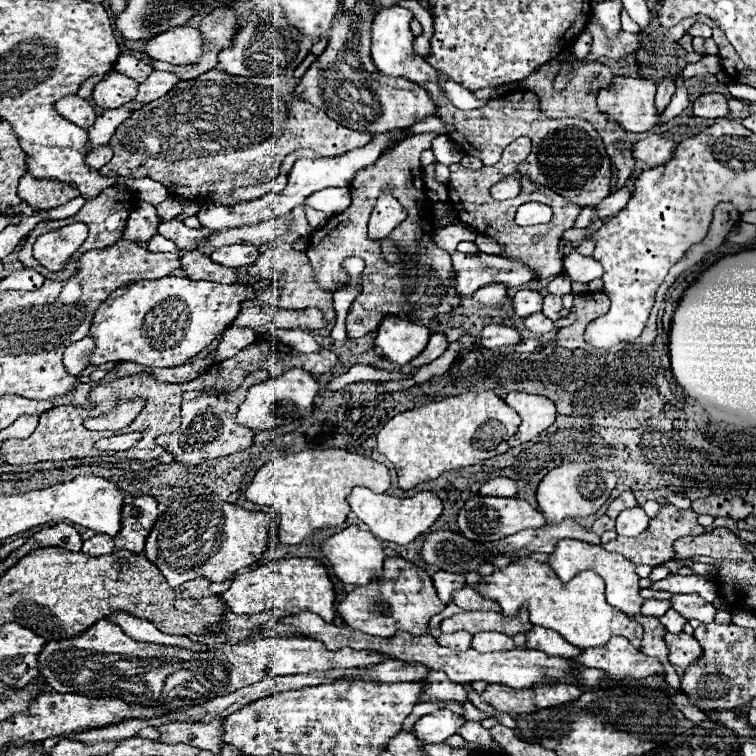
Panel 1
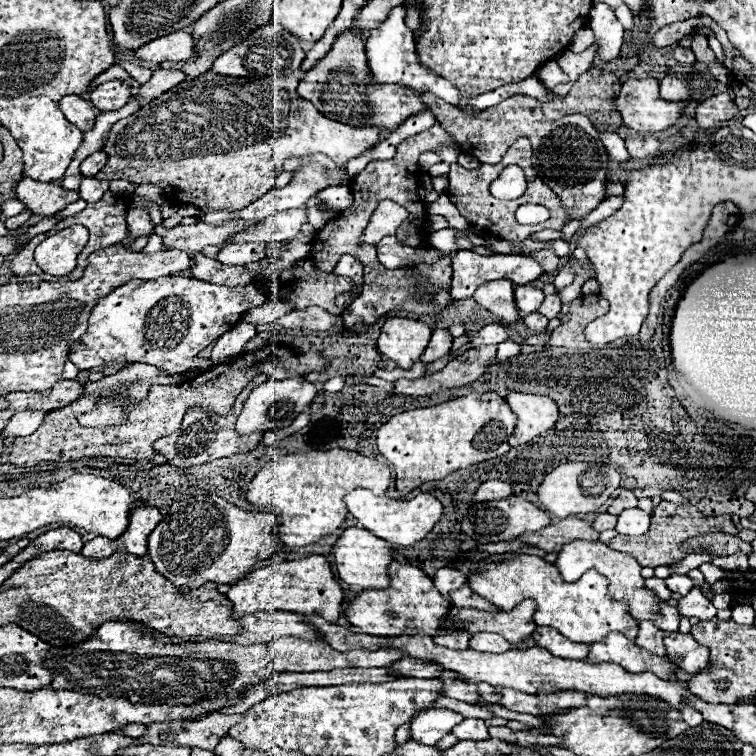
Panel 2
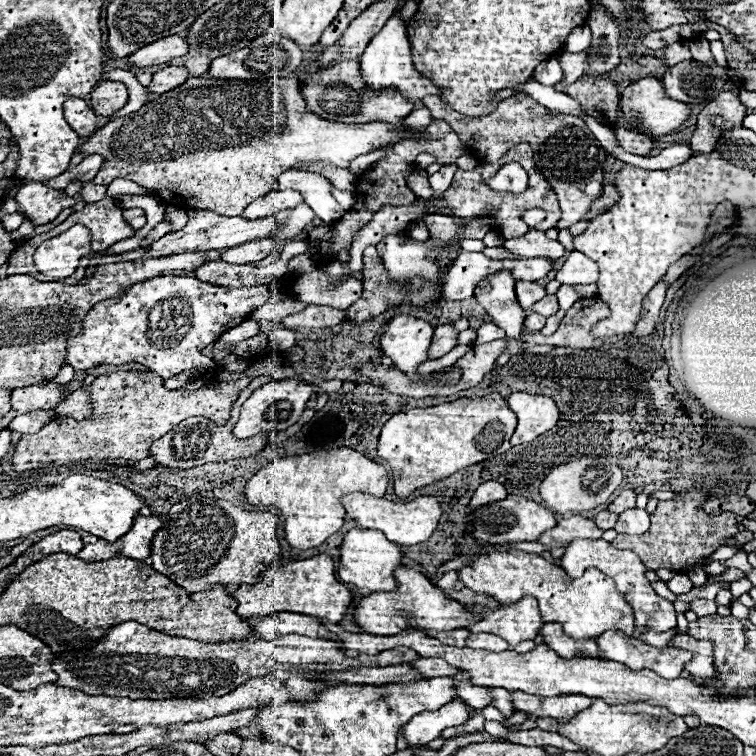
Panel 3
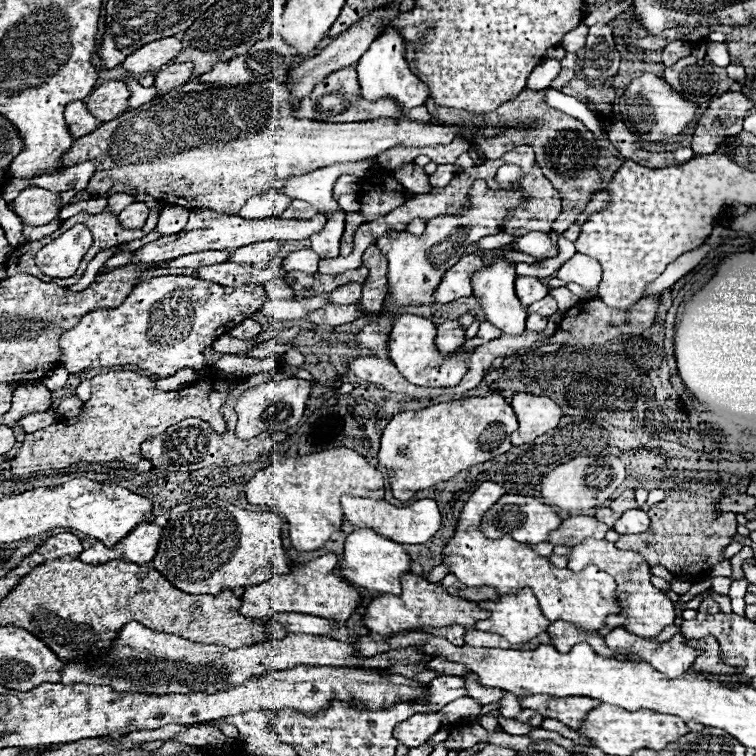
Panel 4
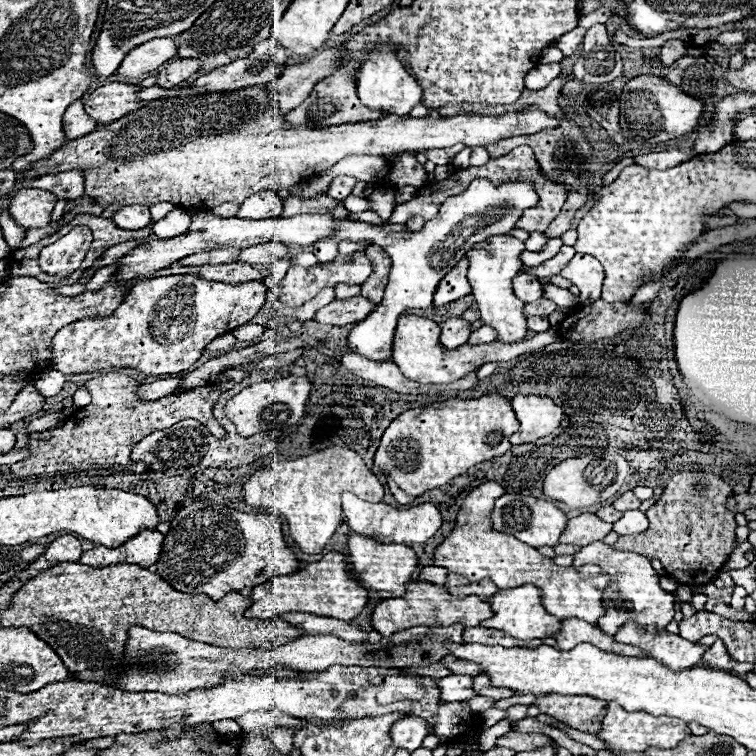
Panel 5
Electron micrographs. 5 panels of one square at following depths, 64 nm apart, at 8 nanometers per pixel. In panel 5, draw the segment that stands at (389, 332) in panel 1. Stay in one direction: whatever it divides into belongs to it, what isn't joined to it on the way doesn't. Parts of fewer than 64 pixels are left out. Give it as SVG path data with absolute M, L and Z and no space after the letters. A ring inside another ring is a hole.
M404 314L398 320L396 326L396 334L394 334L394 364L398 364L398 368L402 370L402 374L410 380L416 380L420 384L450 384L456 382L460 378L464 378L470 372L476 372L480 366L488 364L488 362L508 362L524 352L532 352L532 350L540 350L542 346L548 346L552 342L556 342L560 338L560 330L558 328L550 328L546 332L536 334L532 340L524 340L518 344L500 344L500 342L492 342L492 344L462 344L460 348L448 350L440 344L440 324L422 316L412 316L412 314Z

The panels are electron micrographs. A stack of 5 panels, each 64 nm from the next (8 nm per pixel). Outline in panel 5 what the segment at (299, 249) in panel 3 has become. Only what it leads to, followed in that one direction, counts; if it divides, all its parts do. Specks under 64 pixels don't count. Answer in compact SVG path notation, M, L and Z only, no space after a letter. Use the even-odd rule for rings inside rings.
M232 262L232 264L206 264L200 268L200 276L208 280L228 282L228 284L240 284L248 280L264 280L262 272L252 268L246 262Z

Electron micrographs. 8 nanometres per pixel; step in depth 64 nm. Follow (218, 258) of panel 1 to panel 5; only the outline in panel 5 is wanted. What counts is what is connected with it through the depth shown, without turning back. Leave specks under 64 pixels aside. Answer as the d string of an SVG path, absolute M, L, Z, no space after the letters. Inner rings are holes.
M264 242L264 244L244 248L238 256L238 262L270 264L278 258L288 258L288 246L284 246L282 242Z

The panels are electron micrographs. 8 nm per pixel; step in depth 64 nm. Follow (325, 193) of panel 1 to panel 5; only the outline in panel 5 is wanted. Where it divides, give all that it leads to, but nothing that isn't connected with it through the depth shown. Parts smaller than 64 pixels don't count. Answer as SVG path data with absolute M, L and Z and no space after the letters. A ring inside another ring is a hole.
M348 196L348 198L344 198L342 200L344 202L344 206L350 210L350 212L364 212L364 210L368 210L368 198L358 198L358 196Z

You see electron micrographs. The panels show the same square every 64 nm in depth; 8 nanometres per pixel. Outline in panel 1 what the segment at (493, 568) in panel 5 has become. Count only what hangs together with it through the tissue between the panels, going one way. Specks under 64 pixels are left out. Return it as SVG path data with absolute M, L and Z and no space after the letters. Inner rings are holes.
M494 478L482 484L478 494L480 496L516 496L516 484L512 484L512 480L508 478ZM522 558L504 568L496 568L492 576L484 576L476 584L476 590L484 598L498 602L502 606L502 612L510 618L514 618L520 606L528 602L526 608L530 610L532 624L552 628L560 632L570 644L580 648L604 646L612 636L626 636L634 646L638 646L638 642L642 640L642 626L622 610L606 602L604 580L592 570L578 574L570 582L562 582L548 564L532 558Z

